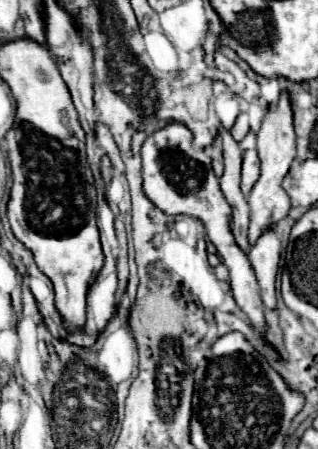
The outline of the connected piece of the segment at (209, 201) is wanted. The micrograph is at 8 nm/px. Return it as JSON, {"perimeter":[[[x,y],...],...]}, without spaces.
{"perimeter":[[[170,121],[162,129],[148,135],[140,149],[142,181],[144,181],[142,191],[160,211],[168,215],[190,215],[204,223],[206,233],[214,243],[220,261],[230,271],[230,287],[236,305],[248,315],[256,335],[260,339],[266,339],[268,327],[264,319],[264,303],[260,299],[260,287],[246,253],[234,241],[230,229],[230,205],[226,205],[226,199],[222,197],[220,183],[210,165],[210,157],[206,157],[202,151],[196,151],[192,141],[194,141],[194,133],[182,121]]]}

